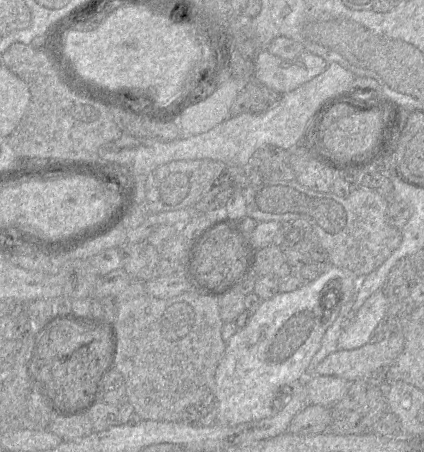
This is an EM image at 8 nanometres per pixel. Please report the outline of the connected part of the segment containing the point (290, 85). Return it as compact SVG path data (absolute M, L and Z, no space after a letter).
M260 49L255 54L254 80L279 94L290 92L322 73L327 62L304 51L293 60L285 60Z

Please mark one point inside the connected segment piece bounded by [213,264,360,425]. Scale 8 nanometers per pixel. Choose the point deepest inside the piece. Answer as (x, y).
(273, 350)

